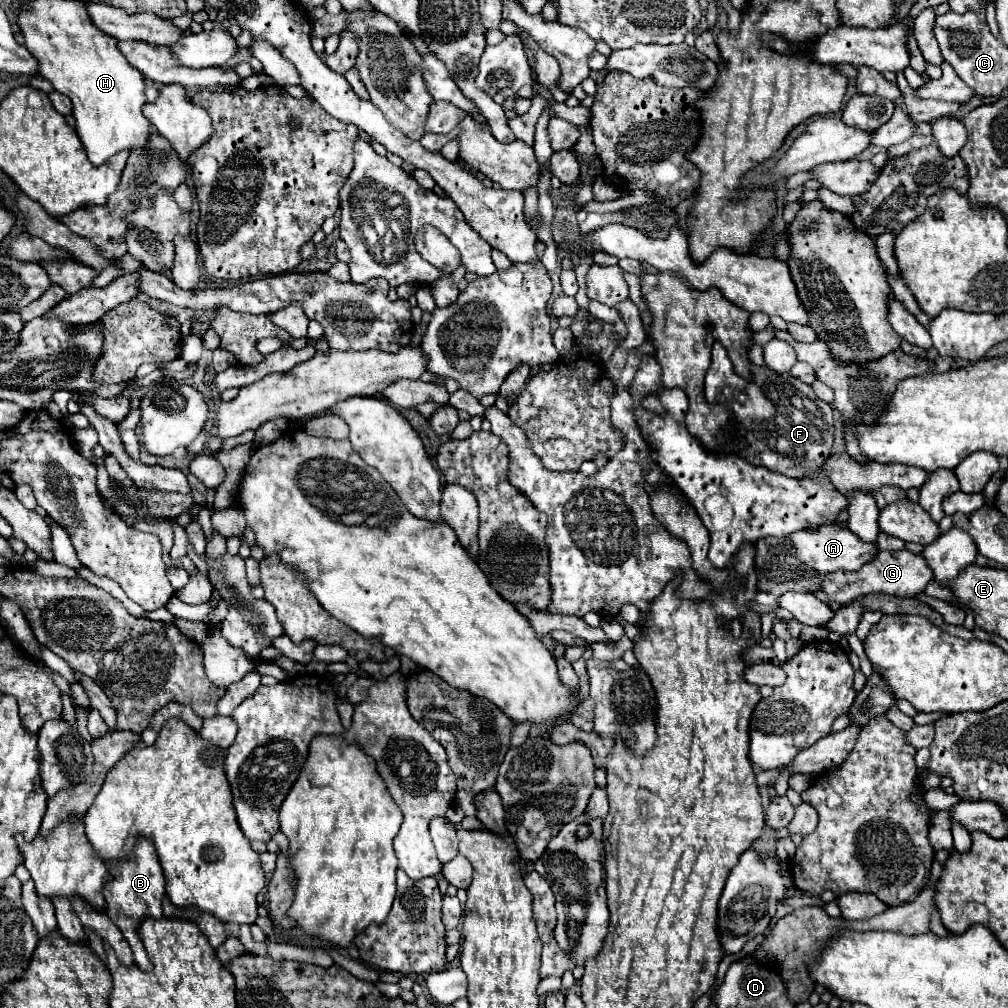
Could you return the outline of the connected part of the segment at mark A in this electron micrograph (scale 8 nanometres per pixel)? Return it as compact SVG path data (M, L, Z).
M836 522L820 524L816 528L802 528L794 534L790 534L788 540L794 550L794 556L802 564L816 570L818 574L828 574L828 572L836 572L836 570L858 570L862 564L872 560L872 556L876 556L876 552L878 552L876 544L864 544L854 532L848 532L848 528L844 528Z

